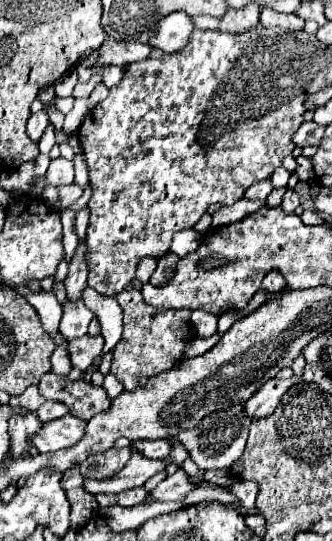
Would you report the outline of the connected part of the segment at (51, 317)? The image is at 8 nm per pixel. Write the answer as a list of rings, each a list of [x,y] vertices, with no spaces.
[[[18,288],[18,292],[36,308],[36,312],[38,312],[38,316],[42,320],[42,326],[50,334],[50,338],[58,346],[60,344],[66,344],[68,346],[66,338],[58,332],[58,324],[60,324],[60,318],[62,318],[62,306],[58,304],[56,296],[52,292],[42,292],[42,290],[38,294],[32,294],[28,288],[24,288],[24,290]]]

